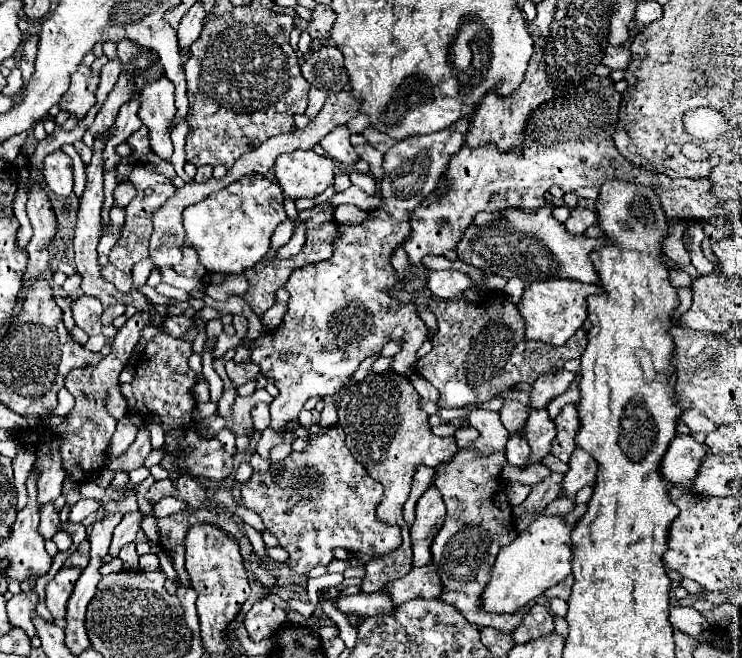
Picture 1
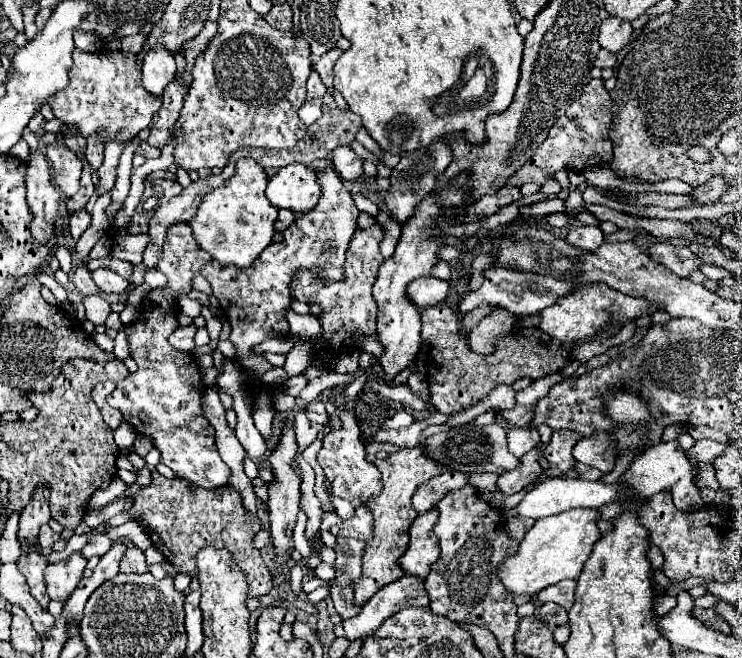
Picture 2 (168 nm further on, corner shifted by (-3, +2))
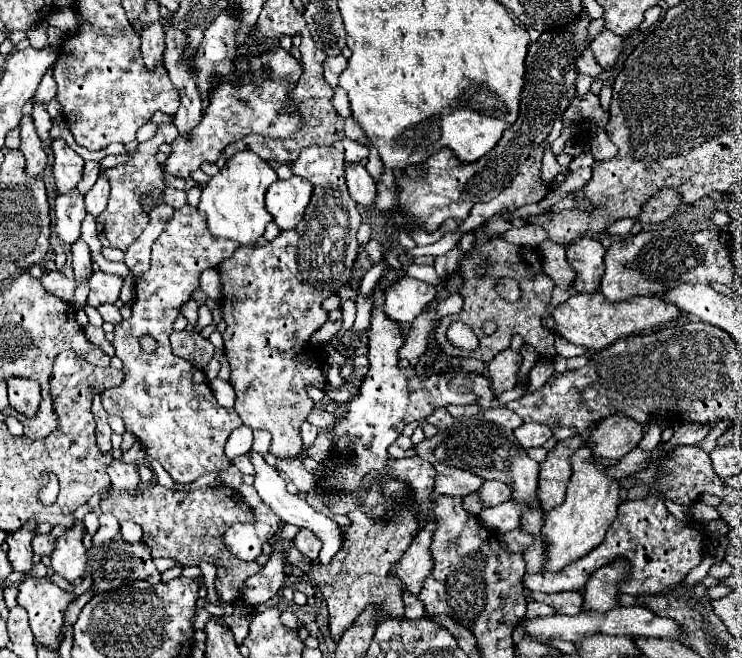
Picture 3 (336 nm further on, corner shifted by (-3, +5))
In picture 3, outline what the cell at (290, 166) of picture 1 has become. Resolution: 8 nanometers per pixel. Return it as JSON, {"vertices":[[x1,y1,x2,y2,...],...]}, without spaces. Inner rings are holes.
{"vertices":[[292,175,286,181,276,181,266,191,266,207,280,229,294,229,312,199,314,185,308,179]]}

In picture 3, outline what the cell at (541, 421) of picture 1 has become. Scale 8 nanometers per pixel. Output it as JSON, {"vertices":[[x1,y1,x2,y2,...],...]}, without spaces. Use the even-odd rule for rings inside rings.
{"vertices":[[484,481,480,487,480,499,484,505,498,505,512,497,512,487,502,481]]}

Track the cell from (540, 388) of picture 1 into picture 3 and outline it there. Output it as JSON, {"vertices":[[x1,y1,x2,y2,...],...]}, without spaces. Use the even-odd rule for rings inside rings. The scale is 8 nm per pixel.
{"vertices":[[500,407,500,409,488,409,484,411,484,417,496,425,502,425,502,427,508,427,508,429,516,429,520,427,524,421,512,411,512,409,506,409,506,407]]}

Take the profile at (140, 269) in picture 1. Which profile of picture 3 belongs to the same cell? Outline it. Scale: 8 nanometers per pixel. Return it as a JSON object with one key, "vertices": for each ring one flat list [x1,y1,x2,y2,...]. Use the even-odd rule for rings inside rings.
{"vertices":[[160,123,156,135,138,145,138,151,134,153,134,157,118,167,112,169,104,169,102,173,110,179,110,199,108,199,108,207,96,217,96,227,98,227,98,239,102,241,104,247,118,247,120,251,126,251,136,239,138,235,144,231,146,223,148,223,148,215,142,211,140,207,140,195,150,193,152,189,160,189,164,195,164,203,172,205,174,209,180,209,186,205,186,191,178,191,178,189,170,189,164,185,164,175,162,175,162,167,156,161,158,155,158,147,162,143,172,143,178,137,178,129,174,127,174,123]]}

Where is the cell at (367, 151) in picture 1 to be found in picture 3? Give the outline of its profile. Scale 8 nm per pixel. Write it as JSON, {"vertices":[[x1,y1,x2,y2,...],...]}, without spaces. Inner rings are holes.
{"vertices":[[352,139,338,141,338,143,334,143,334,147,344,153,346,161,362,161,364,157,368,157,368,147,358,141,352,141]]}

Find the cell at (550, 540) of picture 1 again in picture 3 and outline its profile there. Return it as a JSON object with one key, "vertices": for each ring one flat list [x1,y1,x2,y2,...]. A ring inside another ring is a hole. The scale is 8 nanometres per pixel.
{"vertices":[[580,447,572,455,572,479,568,483,566,499,562,505,544,513,542,539,546,543,544,549,544,573,560,573,566,565,578,561,588,555,594,547,598,547,616,519,616,509,620,505,620,489,618,483,604,475,604,467,590,463,592,455,588,447]]}

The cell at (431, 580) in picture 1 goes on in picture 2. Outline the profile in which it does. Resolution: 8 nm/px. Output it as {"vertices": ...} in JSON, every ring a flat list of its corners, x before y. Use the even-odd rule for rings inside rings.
{"vertices":[[404,576,398,582,392,582,378,590,366,606,362,606,360,614,354,618,342,620,334,626,334,632,338,638,346,640,364,640,368,638,370,632,374,632,386,618,394,616,394,612,406,608,406,606,416,606,424,608,428,606,428,596,424,590,424,582,414,578,414,576]]}

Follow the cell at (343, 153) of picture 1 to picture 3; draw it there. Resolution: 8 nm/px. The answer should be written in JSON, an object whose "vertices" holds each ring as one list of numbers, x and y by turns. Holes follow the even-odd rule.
{"vertices":[[360,161,346,163,346,185,348,185,350,197,356,203,364,207,372,207,374,197,376,197,376,185]]}

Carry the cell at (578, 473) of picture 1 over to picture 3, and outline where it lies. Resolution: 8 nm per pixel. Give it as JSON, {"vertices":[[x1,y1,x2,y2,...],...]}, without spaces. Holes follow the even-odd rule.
{"vertices":[[610,415,592,431,586,447,594,457,618,461,642,439,642,425,626,415]]}

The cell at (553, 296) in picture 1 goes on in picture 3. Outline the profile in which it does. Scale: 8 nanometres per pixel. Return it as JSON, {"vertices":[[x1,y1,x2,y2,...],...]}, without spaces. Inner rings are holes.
{"vertices":[[578,293,572,295,568,301,560,303,552,317,554,317,554,331,562,337,566,337,570,343,574,345,582,345,588,349,606,349,612,343,616,343,618,339,628,337,630,333,640,333,648,327,654,327,658,323,670,321,678,315,678,307,674,307,672,303,664,303,660,297,650,297,650,295,636,295,632,299,624,299,618,303,608,301,604,295,596,293]]}

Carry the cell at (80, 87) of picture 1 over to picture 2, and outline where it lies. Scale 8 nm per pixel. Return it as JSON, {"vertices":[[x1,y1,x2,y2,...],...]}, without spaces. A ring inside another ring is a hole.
{"vertices":[[74,48,72,60,74,64,70,68,68,86,46,100,58,120,74,124,80,136,96,136,100,142,132,140,140,130,150,126,152,116,162,106,162,98,154,98,142,86,136,56,122,54,122,50,108,50,108,54,102,54]]}

